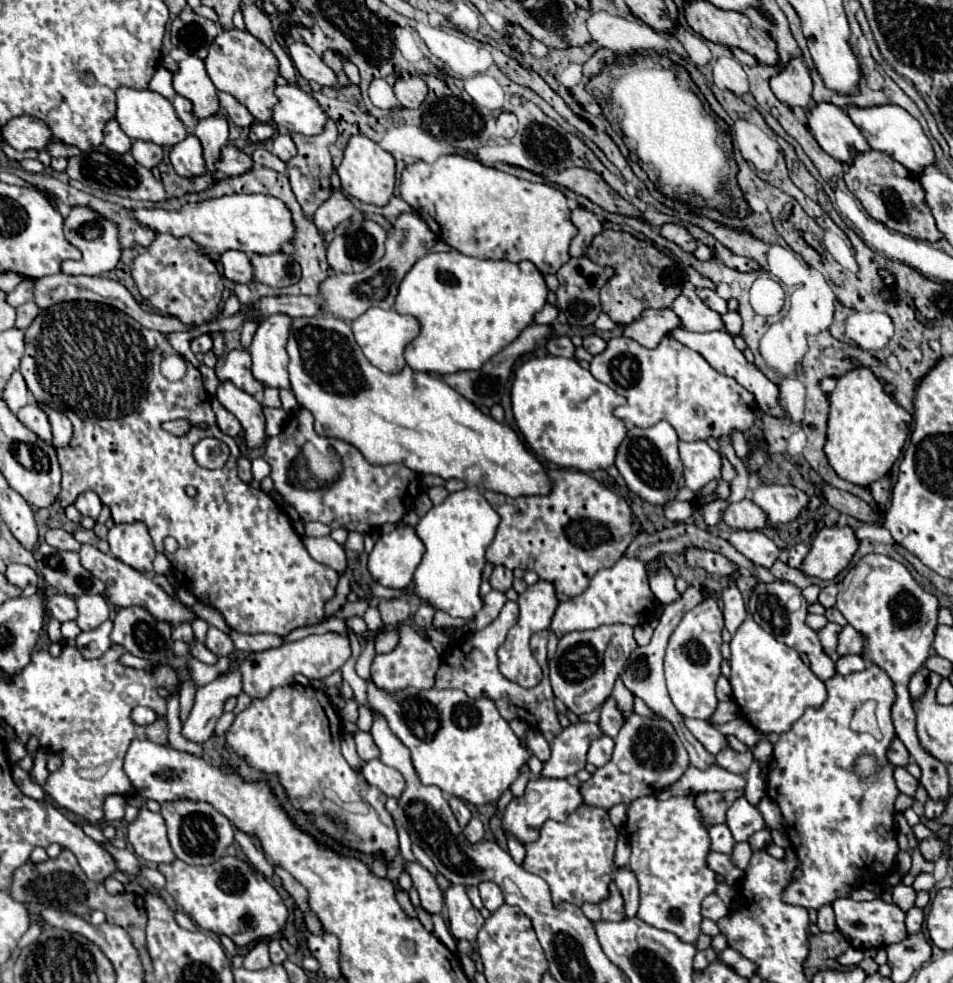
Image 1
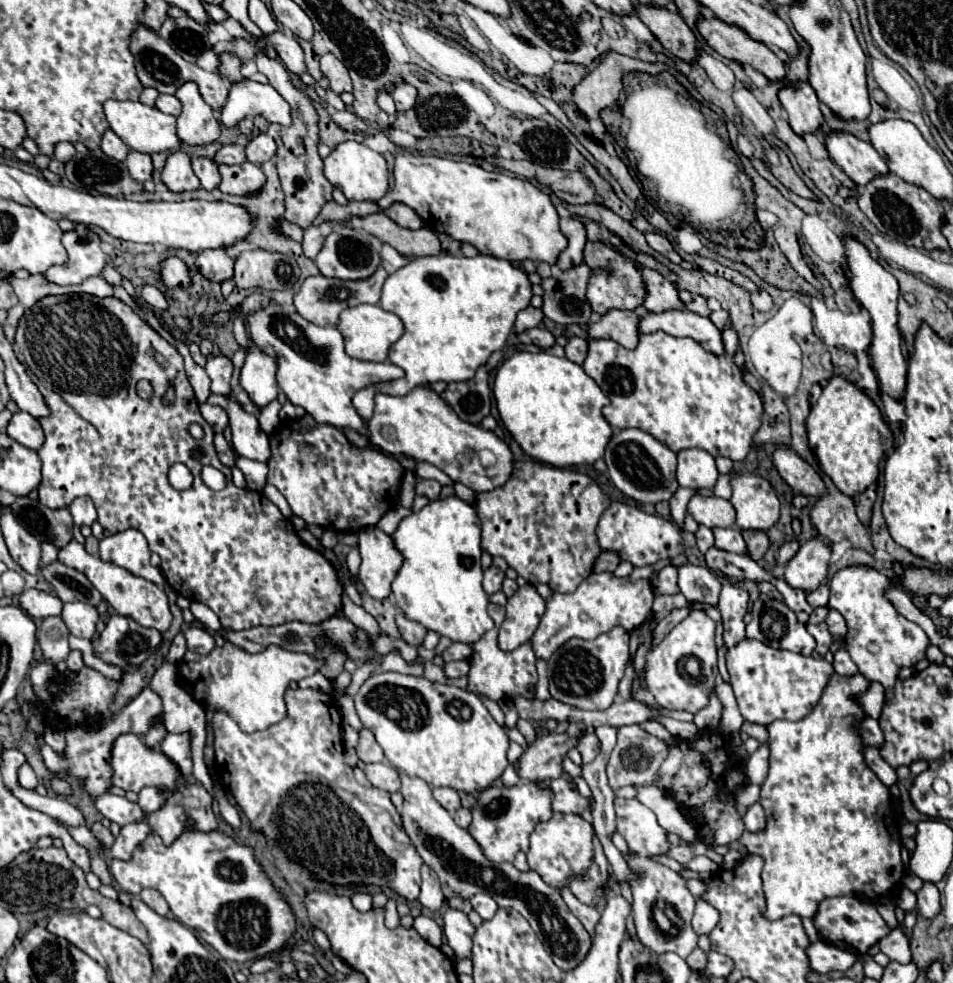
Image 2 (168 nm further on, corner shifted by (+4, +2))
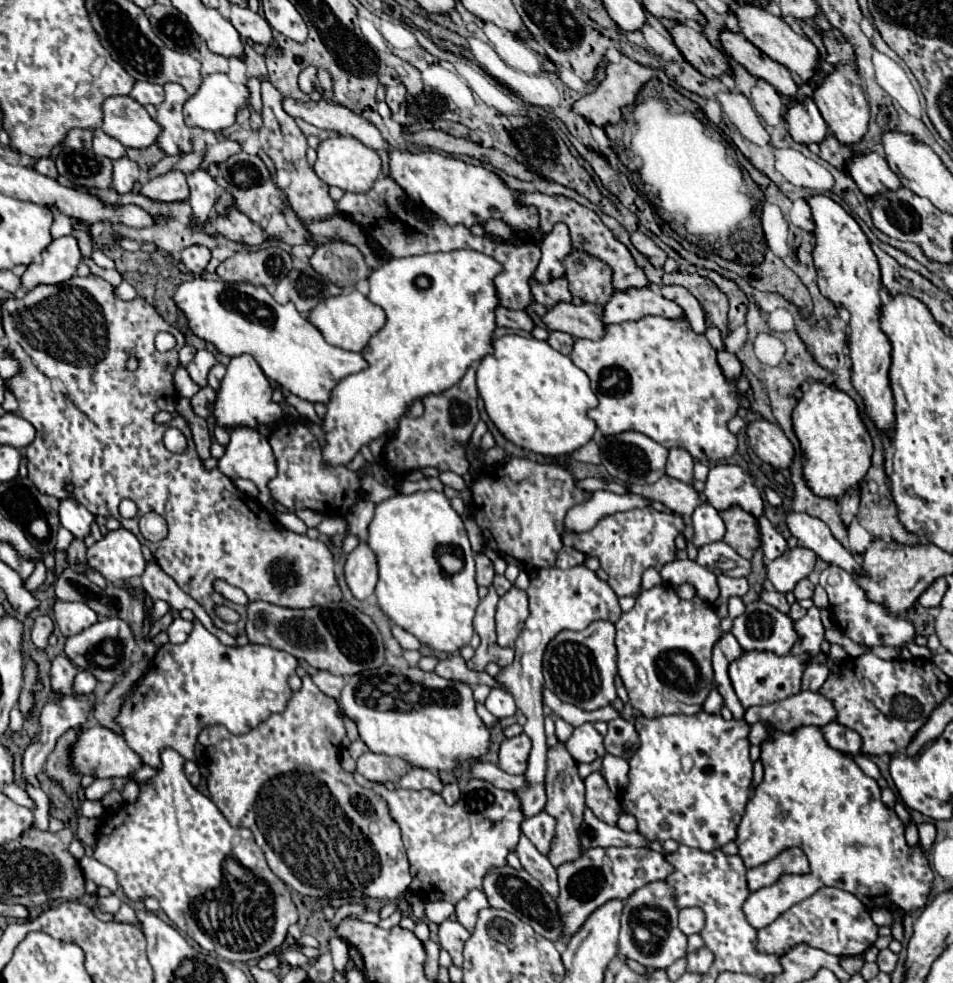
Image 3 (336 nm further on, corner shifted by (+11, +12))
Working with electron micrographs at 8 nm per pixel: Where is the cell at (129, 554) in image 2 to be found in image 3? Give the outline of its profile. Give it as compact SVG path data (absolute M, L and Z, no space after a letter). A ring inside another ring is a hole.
M125 528L109 532L87 550L87 566L113 584L139 578L145 564L139 540Z

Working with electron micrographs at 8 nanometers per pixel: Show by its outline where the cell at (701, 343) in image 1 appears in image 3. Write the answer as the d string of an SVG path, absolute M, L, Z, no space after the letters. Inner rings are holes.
M627 288L615 290L611 300L603 306L603 324L619 324L627 320L641 320L645 316L677 318L683 316L681 308L671 300L665 300L653 288Z

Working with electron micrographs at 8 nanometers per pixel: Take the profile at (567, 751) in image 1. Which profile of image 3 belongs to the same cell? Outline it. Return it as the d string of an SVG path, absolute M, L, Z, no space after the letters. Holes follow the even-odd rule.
M519 734L515 738L503 740L499 748L499 762L497 766L507 774L523 774L529 756L529 738Z

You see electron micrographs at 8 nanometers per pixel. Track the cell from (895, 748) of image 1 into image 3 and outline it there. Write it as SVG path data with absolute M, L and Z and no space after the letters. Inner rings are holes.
M799 692L785 700L777 700L767 706L753 706L745 712L745 720L755 724L759 720L771 722L775 730L785 734L795 732L801 726L821 726L835 720L833 704L817 692Z

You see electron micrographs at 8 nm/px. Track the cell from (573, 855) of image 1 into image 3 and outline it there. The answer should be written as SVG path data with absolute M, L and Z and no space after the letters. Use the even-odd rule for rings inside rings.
M539 812L537 816L525 820L521 824L521 830L535 844L535 848L539 852L545 852L545 854L549 852L551 838L553 838L553 832L555 832L555 824L553 824L553 818L547 812Z

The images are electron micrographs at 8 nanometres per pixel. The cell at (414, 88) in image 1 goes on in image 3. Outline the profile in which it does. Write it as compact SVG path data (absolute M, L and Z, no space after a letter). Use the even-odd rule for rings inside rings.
M391 86L391 88L387 88L385 102L391 108L391 112L399 110L399 104L403 102L403 98L405 98L405 86Z

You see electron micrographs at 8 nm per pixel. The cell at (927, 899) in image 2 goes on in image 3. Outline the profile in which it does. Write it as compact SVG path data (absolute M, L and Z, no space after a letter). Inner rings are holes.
M801 728L801 732L793 732L793 736L781 736L781 732L775 730L775 740L761 744L761 762L765 776L747 802L745 814L737 828L735 842L739 846L739 856L747 868L753 868L769 862L779 852L797 846L807 854L811 872L803 876L783 876L777 884L773 884L773 888L761 888L749 894L743 904L743 912L755 930L769 926L793 904L809 898L813 892L817 892L817 888L823 886L837 886L845 892L851 892L867 910L901 908L911 912L925 906L933 880L927 856L919 844L907 844L905 824L899 820L895 810L883 804L877 782L865 776L849 756L829 748L825 740L821 740L819 728Z

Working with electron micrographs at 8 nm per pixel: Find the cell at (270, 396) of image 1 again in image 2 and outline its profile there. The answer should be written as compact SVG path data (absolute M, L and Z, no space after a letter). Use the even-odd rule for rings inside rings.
M278 400L270 402L266 407L264 407L258 417L260 424L260 429L264 430L266 434L271 434L275 427L278 425L280 418L279 412L282 405Z

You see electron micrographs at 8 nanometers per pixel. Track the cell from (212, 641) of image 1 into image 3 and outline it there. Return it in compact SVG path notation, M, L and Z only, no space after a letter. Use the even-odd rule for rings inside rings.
M175 618L175 620L171 622L171 626L167 628L169 642L171 642L171 644L181 644L181 642L185 642L191 630L193 630L193 624L191 624L191 622L187 622L187 620L183 620L183 618Z

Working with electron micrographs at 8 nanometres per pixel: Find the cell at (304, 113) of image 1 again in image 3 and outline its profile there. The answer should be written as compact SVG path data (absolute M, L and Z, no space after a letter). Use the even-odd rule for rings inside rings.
M211 74L205 76L203 82L199 84L199 90L189 96L189 100L183 106L183 118L187 126L195 126L201 130L211 130L211 132L221 132L229 126L235 124L235 114L243 106L249 106L249 90L243 84L235 84L227 78L227 74Z

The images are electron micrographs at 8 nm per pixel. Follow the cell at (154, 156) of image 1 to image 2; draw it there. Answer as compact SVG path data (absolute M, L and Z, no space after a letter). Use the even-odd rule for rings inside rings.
M130 150L128 156L126 156L126 166L128 166L132 178L136 178L138 182L146 182L146 180L152 178L152 158L150 158L150 154Z

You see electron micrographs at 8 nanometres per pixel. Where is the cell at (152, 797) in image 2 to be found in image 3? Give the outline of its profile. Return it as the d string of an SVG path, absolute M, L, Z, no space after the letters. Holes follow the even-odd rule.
M195 618L193 632L183 644L163 644L157 648L149 670L139 678L139 682L135 682L133 690L125 696L121 710L115 716L115 722L121 726L127 746L133 752L137 752L141 762L147 766L159 768L161 752L165 748L177 750L185 760L195 760L193 748L203 728L221 724L231 734L241 736L251 728L255 728L261 720L269 718L271 714L283 712L293 694L287 684L287 678L295 674L295 668L297 668L297 658L277 648L269 648L261 644L249 644L239 648L223 646L219 638L211 634Z

